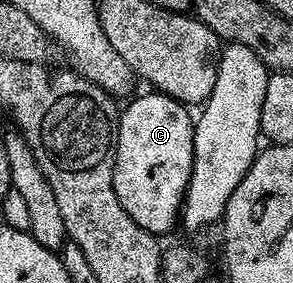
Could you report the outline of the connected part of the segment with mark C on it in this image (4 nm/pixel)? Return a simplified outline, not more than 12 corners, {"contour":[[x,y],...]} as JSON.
{"contour":[[165,93],[120,110],[113,186],[143,231],[179,225],[195,121]]}

